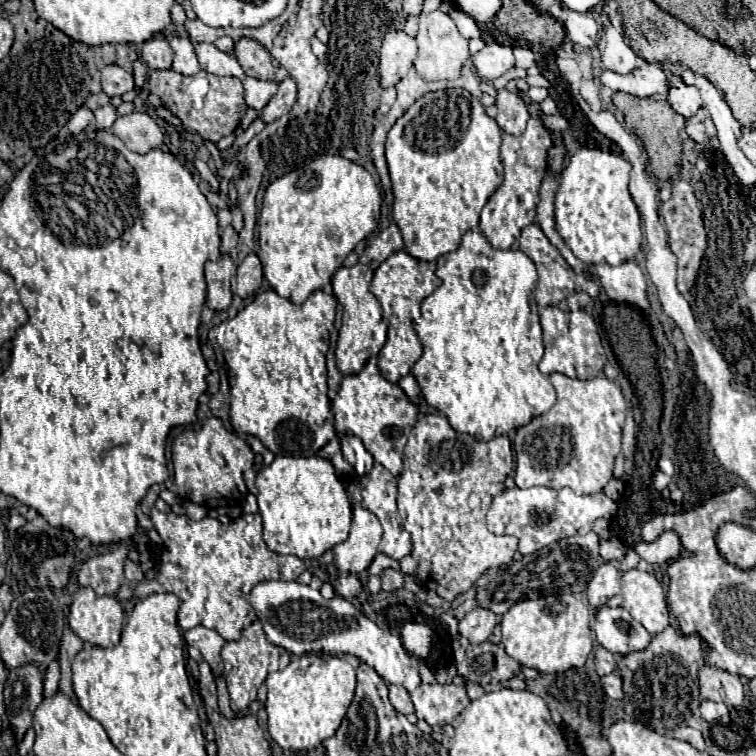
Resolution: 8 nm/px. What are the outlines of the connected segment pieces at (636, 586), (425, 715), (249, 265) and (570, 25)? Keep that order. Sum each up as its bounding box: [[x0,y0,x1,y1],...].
[[623,569,669,635],[411,683,471,727],[231,253,263,299],[565,11,599,49]]

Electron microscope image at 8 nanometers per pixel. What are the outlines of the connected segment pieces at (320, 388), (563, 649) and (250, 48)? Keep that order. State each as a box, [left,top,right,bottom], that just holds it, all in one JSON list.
[[208,289,337,457],[501,593,593,673],[233,37,275,81]]

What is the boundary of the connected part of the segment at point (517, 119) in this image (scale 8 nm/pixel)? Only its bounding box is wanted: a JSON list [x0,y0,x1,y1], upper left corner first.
[495,89,529,135]

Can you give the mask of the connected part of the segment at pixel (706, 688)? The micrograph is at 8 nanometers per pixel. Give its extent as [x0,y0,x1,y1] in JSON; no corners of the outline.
[699,665,745,707]

